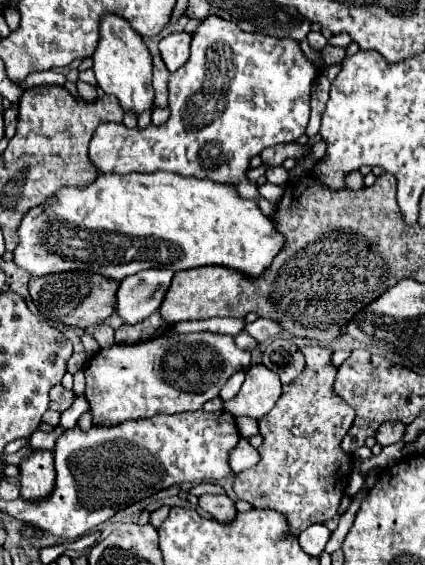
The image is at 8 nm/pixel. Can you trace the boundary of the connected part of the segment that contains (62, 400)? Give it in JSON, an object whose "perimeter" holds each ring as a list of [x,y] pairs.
{"perimeter":[[[56,384],[50,390],[50,410],[56,410],[62,414],[72,406],[72,402],[74,402],[74,392],[66,390],[62,384]]]}

